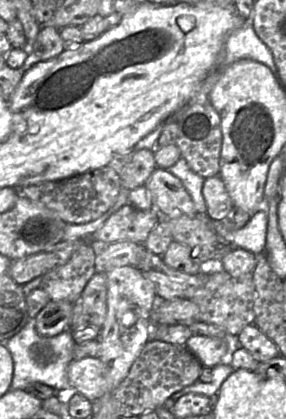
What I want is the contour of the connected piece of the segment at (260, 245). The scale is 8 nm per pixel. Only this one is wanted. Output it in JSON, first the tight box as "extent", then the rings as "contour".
{"extent":[213,209,267,256],"contour":[[[260,209],[251,216],[245,227],[239,230],[228,230],[221,221],[213,221],[213,228],[224,241],[258,256],[266,250],[267,224],[267,214]]]}

